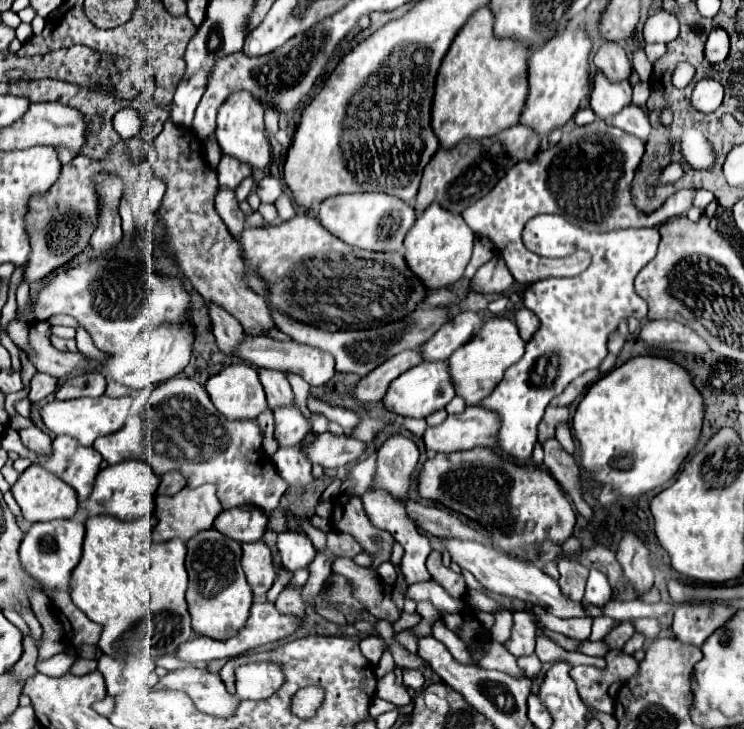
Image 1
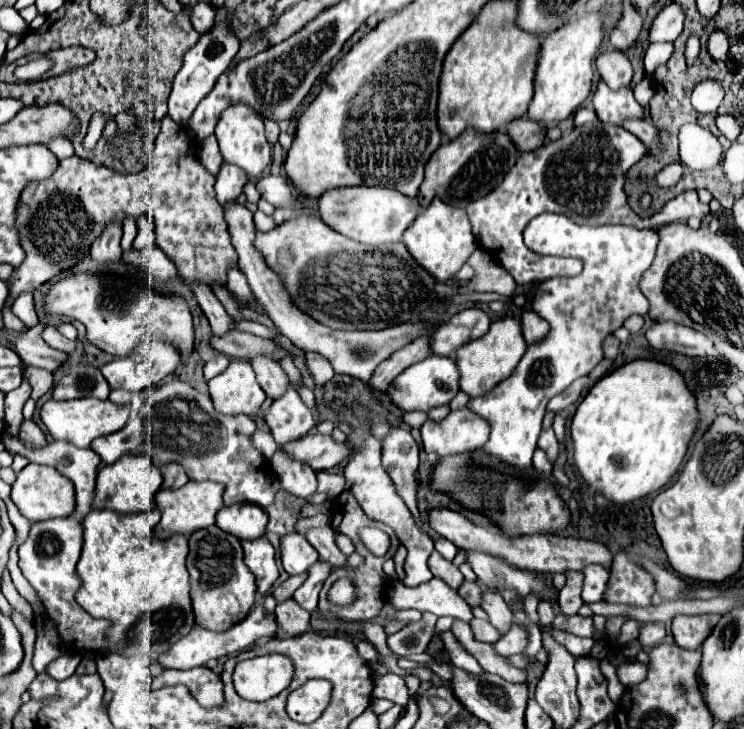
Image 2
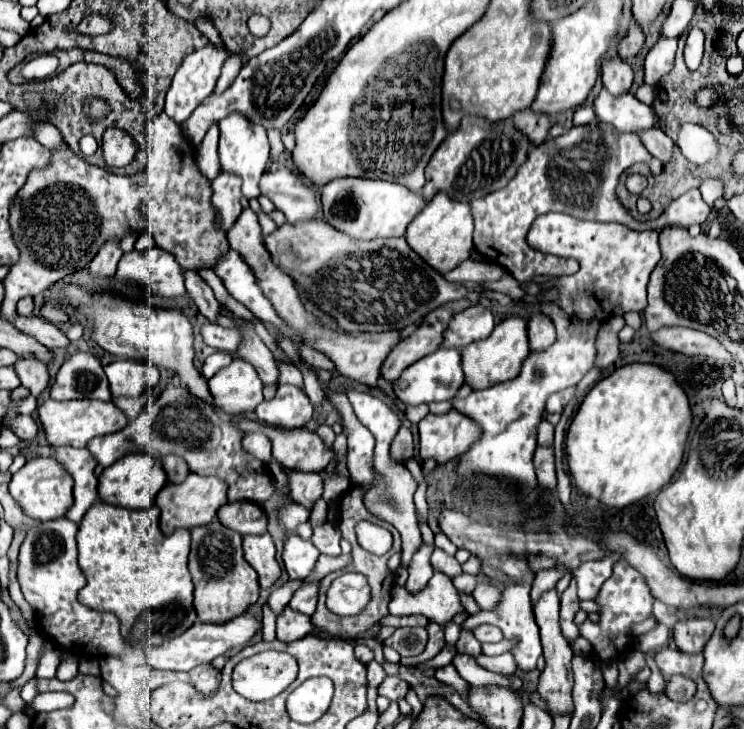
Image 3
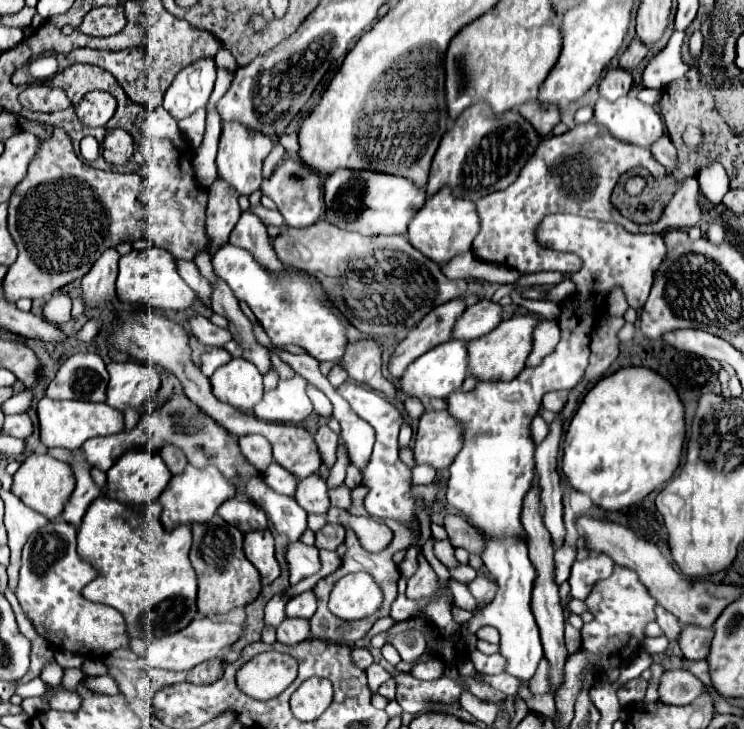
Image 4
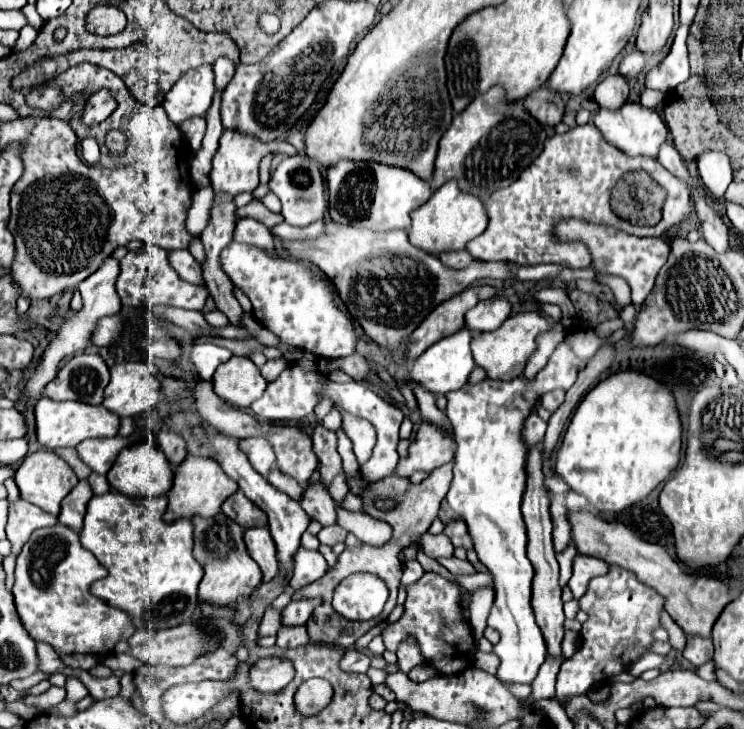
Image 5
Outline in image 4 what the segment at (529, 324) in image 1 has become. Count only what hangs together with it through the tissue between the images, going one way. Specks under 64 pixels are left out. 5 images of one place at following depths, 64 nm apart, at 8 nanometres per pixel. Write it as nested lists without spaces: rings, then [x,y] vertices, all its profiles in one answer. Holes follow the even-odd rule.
[[[542,320],[540,328],[536,328],[534,348],[526,360],[526,368],[536,368],[560,342],[560,326],[554,320]]]

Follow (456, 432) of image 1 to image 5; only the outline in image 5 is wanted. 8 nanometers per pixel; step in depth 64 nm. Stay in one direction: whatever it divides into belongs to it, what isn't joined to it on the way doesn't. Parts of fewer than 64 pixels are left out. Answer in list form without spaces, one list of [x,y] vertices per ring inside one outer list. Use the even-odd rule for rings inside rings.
[[[422,422],[422,428],[416,432],[410,442],[408,456],[398,460],[396,474],[410,478],[414,472],[432,472],[434,468],[450,462],[454,458],[454,442],[440,428]]]

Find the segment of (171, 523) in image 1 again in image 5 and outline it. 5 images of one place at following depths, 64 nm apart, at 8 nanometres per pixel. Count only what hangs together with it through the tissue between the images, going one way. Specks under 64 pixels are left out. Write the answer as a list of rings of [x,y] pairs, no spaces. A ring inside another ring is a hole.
[[[188,454],[186,460],[174,470],[174,486],[168,492],[168,510],[166,510],[164,518],[168,522],[172,522],[182,516],[190,518],[194,514],[216,516],[220,512],[222,502],[236,490],[238,490],[238,484],[232,478],[228,478],[214,460]]]

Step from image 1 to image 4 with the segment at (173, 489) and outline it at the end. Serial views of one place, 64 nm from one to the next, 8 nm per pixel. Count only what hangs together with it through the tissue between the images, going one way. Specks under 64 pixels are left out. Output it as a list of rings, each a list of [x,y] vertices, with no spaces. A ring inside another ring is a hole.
[[[164,444],[160,450],[160,456],[172,474],[180,474],[184,470],[184,464],[188,462],[184,452],[180,452],[180,448],[174,444]]]

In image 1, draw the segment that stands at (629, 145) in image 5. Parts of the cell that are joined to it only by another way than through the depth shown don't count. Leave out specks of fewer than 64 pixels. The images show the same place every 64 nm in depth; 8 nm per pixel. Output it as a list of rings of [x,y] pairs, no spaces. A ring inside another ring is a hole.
[[[596,74],[594,90],[590,94],[590,106],[596,116],[604,122],[610,122],[622,108],[632,104],[632,88],[628,82],[612,84],[604,78],[604,74]]]

